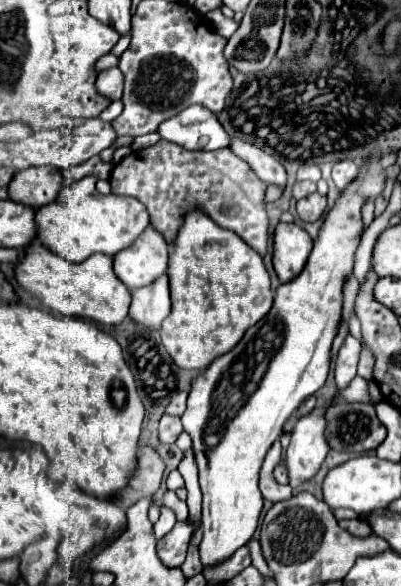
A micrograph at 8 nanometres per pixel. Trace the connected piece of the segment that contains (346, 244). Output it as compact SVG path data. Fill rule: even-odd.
M370 157L370 161L358 173L358 179L342 191L342 197L324 219L302 275L290 283L280 285L268 315L250 327L232 351L222 355L222 359L214 359L214 363L210 363L210 367L192 383L188 409L182 415L182 425L192 437L192 449L200 469L200 489L204 497L200 523L204 537L200 541L200 559L204 565L214 565L222 559L228 559L238 547L250 541L258 527L258 517L264 503L258 489L258 473L264 457L272 443L280 437L284 423L292 417L300 403L306 401L306 397L314 395L324 385L328 377L330 347L336 337L336 327L342 319L342 285L344 279L352 273L354 251L362 233L360 207L364 199L374 199L382 191L382 183L384 169L380 167L378 157Z

